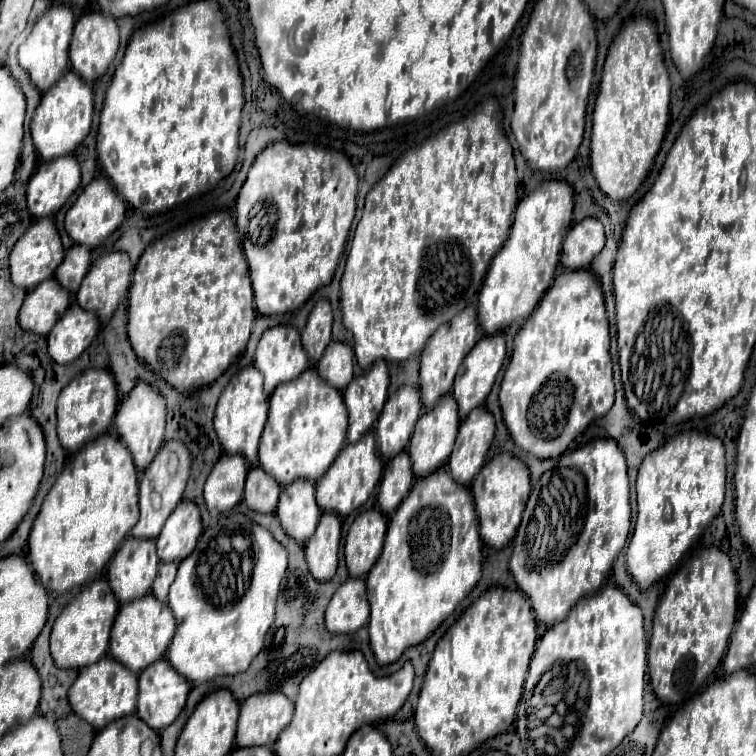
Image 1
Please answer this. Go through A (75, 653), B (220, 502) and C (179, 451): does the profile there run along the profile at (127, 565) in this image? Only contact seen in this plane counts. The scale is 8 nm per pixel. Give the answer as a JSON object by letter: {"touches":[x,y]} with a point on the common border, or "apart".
{"A":{"touches":[111,588]},"B":"apart","C":{"touches":[141,538]}}

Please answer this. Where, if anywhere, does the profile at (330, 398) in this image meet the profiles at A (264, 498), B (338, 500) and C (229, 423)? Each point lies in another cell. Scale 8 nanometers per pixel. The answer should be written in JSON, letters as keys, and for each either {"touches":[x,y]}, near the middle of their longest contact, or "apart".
{"A":{"touches":[269,474]},"B":{"touches":[331,463]},"C":{"touches":[263,428]}}

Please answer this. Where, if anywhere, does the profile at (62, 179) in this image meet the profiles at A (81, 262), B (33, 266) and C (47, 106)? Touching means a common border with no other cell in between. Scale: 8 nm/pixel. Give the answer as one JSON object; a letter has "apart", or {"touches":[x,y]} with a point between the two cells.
{"A":"apart","B":{"touches":[43,217]},"C":{"touches":[57,157]}}

